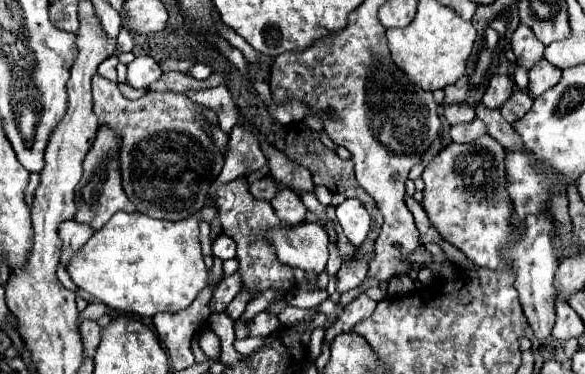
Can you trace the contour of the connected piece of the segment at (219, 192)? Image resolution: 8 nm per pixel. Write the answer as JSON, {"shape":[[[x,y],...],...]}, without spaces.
{"shape":[[[238,178],[238,180],[226,182],[224,186],[216,188],[216,204],[218,204],[218,210],[220,210],[220,220],[222,220],[224,234],[234,238],[236,244],[238,244],[238,254],[236,254],[236,258],[240,260],[240,270],[238,272],[242,274],[244,286],[254,292],[252,298],[256,298],[260,292],[264,292],[270,286],[274,290],[282,290],[282,292],[292,290],[296,286],[292,268],[284,266],[282,262],[278,262],[274,250],[264,240],[264,230],[268,226],[290,228],[288,224],[284,224],[284,222],[280,222],[276,218],[270,202],[268,200],[260,200],[260,198],[252,198],[246,178]]]}

